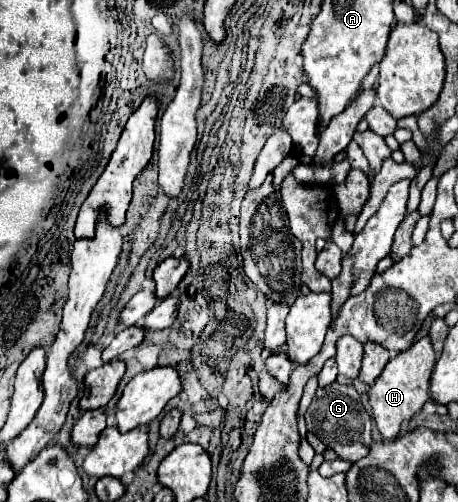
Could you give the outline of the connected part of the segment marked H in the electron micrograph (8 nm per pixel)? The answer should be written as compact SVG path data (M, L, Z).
M423 336L407 352L393 356L383 368L381 376L369 388L369 402L373 408L373 416L385 440L397 438L401 422L413 418L413 414L417 414L423 408L423 404L429 400L429 374L435 366L435 360L437 356L431 340L429 336Z

